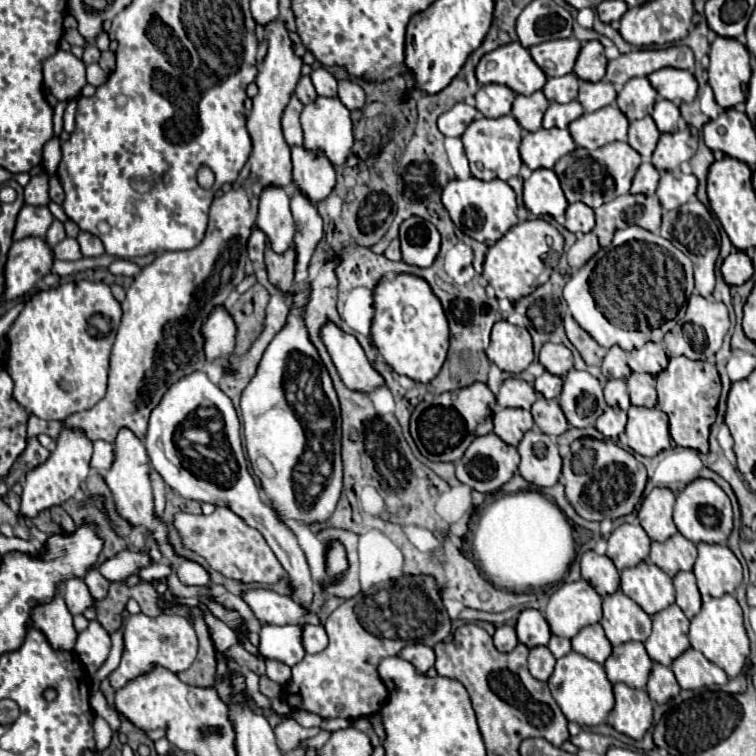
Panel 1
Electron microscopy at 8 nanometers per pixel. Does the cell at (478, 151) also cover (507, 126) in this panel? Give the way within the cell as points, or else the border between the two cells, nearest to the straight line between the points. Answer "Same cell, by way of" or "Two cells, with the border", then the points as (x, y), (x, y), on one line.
Same cell, by way of (480, 140)

